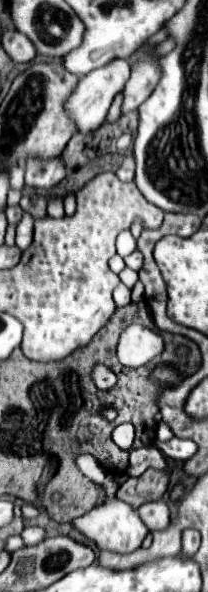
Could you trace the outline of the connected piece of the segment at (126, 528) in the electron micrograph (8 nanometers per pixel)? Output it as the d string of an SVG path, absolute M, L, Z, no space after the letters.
M81 455L81 457L77 457L77 465L79 465L79 469L81 469L83 473L87 473L89 479L93 479L95 483L99 483L99 485L105 489L105 501L103 501L103 505L97 505L97 507L93 507L89 513L85 513L83 517L75 519L73 525L75 525L85 537L93 539L99 549L109 549L109 551L117 551L117 553L131 553L131 551L135 551L137 547L141 547L141 543L143 543L143 539L145 539L145 535L147 535L149 531L147 531L147 527L143 525L139 513L137 513L131 505L127 505L125 501L121 501L121 499L117 497L119 485L117 485L117 481L115 481L113 473L103 471L101 465L99 465L99 463L95 461L95 457L91 457L91 455Z

